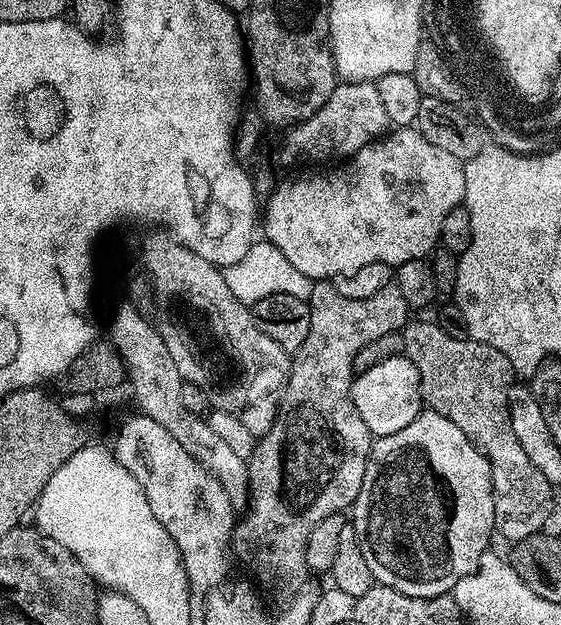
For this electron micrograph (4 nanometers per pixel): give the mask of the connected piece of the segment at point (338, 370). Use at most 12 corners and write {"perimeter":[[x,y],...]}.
{"perimeter":[[394,283],[311,286],[270,431],[246,458],[234,560],[264,594],[350,510],[373,438],[353,355],[409,320]]}

